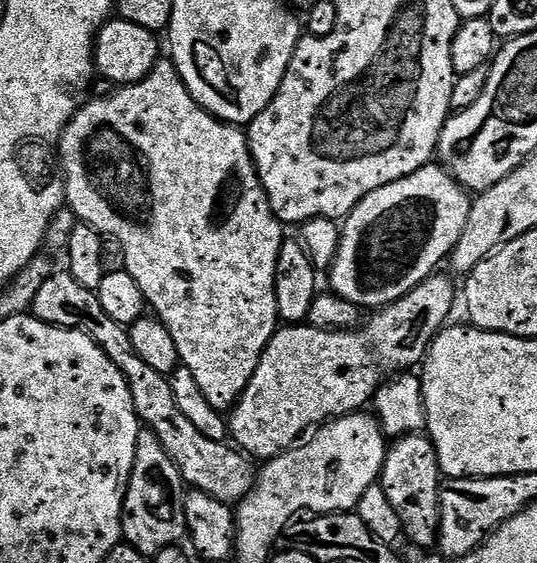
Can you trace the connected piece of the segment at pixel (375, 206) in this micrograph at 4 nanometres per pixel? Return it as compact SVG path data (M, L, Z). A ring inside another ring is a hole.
M428 165L417 169L404 179L393 181L365 197L347 214L341 223L339 252L334 265L329 268L330 290L345 301L361 309L388 307L393 301L405 297L421 281L436 274L439 262L450 256L451 250L465 233L465 221L469 221L472 196L456 183L442 166Z

